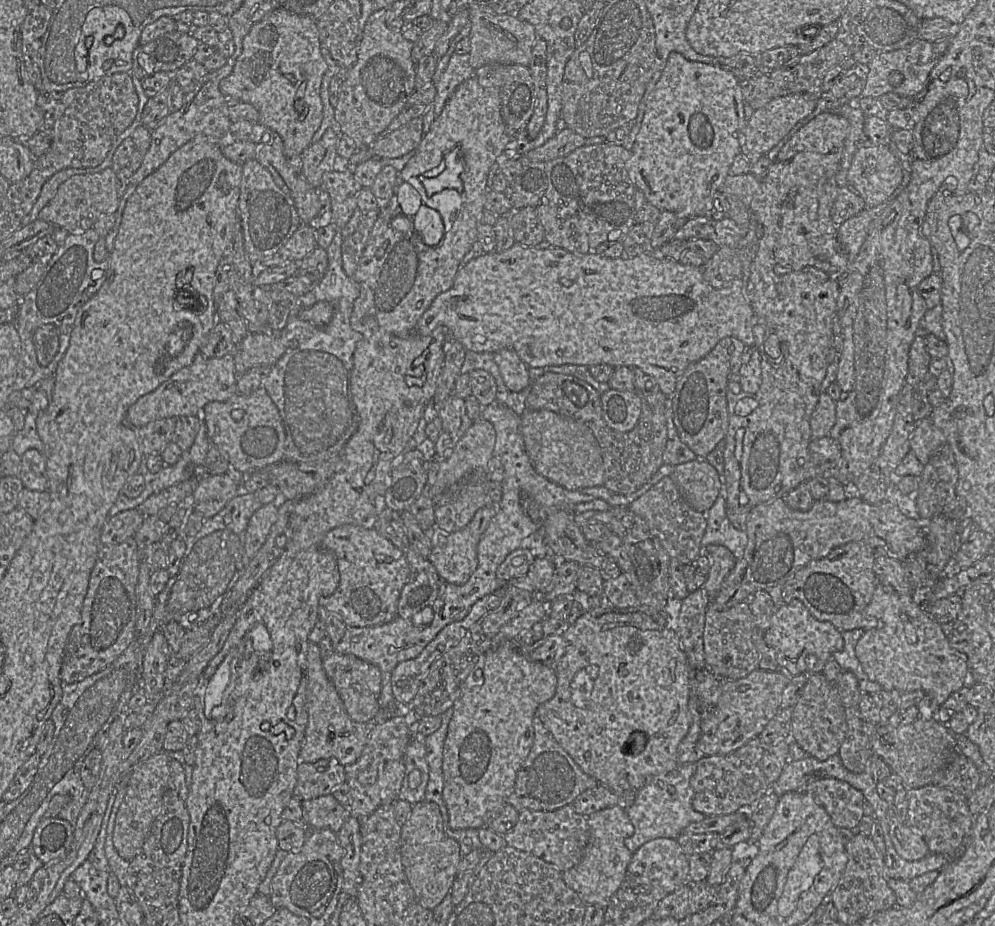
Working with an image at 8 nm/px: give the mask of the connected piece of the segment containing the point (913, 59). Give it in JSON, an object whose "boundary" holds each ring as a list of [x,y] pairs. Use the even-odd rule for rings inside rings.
{"boundary":[[[951,38],[935,42],[917,39],[901,49],[878,52],[867,66],[863,66],[863,68],[866,68],[866,82],[861,97],[878,99],[886,93],[894,92],[900,96],[915,98],[924,89],[931,70],[947,50],[950,41]],[[892,72],[900,72],[903,75],[903,81],[899,86],[890,84],[889,76]]]}

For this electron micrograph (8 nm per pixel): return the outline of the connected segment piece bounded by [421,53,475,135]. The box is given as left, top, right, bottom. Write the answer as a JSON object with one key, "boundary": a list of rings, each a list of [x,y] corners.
{"boundary":[[[454,53],[451,56],[446,69],[435,84],[436,95],[434,100],[421,117],[423,120],[423,135],[430,130],[433,121],[441,114],[445,103],[456,88],[474,75],[475,70],[470,65],[469,59],[468,53],[462,55]]]}

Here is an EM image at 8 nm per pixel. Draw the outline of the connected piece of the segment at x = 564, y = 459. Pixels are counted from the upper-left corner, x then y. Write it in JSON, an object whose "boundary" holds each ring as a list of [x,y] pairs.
{"boundary":[[[526,409],[520,416],[520,431],[533,468],[549,481],[569,491],[604,484],[601,449],[592,430],[584,423],[546,409]]]}

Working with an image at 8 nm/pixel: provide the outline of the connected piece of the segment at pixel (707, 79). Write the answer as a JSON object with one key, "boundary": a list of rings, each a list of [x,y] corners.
{"boundary":[[[673,51],[647,100],[641,127],[627,161],[627,170],[636,188],[661,211],[671,211],[687,219],[703,216],[707,203],[716,191],[720,191],[734,158],[741,151],[746,124],[742,88],[738,79],[726,69],[690,61]]]}

